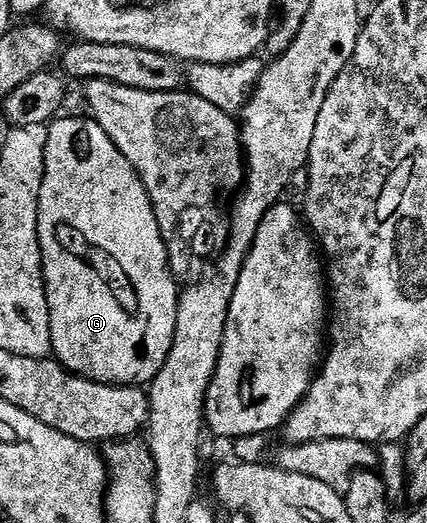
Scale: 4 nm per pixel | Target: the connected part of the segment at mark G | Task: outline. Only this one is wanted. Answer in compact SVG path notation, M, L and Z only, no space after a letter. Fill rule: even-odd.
M65 116L51 121L45 133L47 138L45 175L39 196L39 246L43 256L43 282L47 288L47 302L51 316L51 352L54 360L78 377L88 377L90 381L102 385L147 387L161 371L161 367L165 367L165 359L169 359L169 351L173 347L173 339L177 331L181 285L175 274L171 272L167 248L161 239L161 227L157 227L157 215L153 211L151 200L141 179L135 174L135 168L127 162L125 155L121 155L113 139L105 135L105 131L95 120L88 119L86 116L85 118Z

